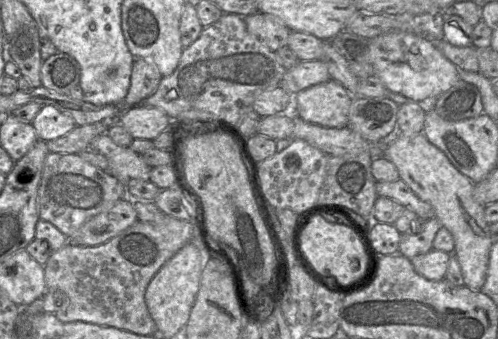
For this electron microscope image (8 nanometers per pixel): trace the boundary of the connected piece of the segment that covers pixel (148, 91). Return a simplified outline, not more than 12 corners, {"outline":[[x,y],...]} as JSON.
{"outline":[[134,58],[123,108],[142,103],[163,76],[156,66]]}

